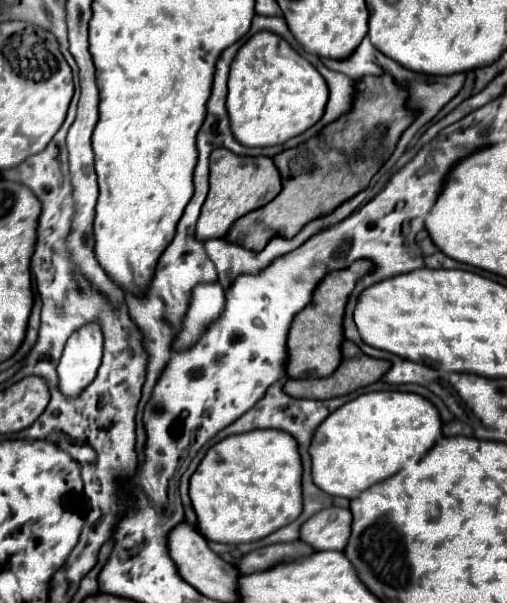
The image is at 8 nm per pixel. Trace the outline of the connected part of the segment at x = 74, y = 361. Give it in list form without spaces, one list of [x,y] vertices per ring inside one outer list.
[[[87,323],[75,331],[65,347],[65,361],[59,365],[59,389],[65,395],[79,395],[101,365],[103,333],[99,323]]]

